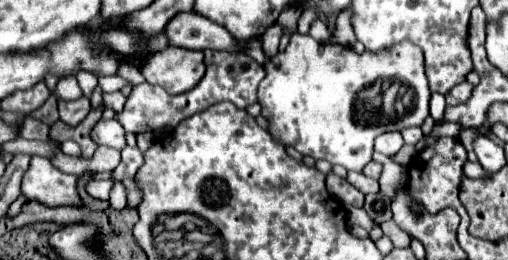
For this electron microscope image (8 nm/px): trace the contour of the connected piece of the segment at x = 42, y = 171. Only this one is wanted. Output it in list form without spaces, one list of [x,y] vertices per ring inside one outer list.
[[[32,156],[30,168],[22,178],[22,194],[28,200],[44,202],[50,208],[74,206],[84,208],[82,198],[76,190],[78,176],[56,170],[48,158]]]

